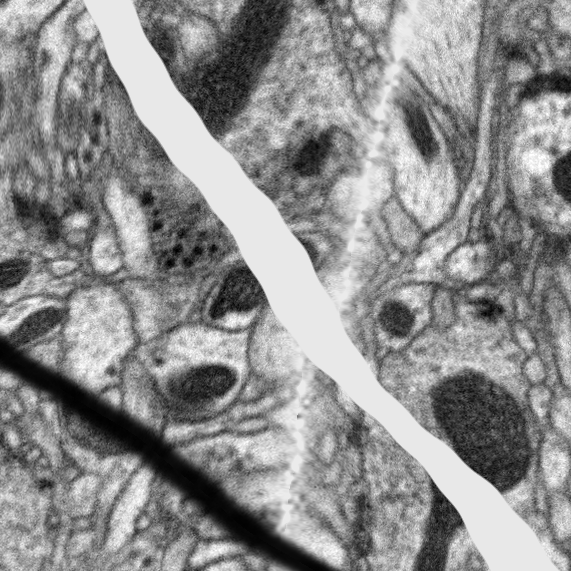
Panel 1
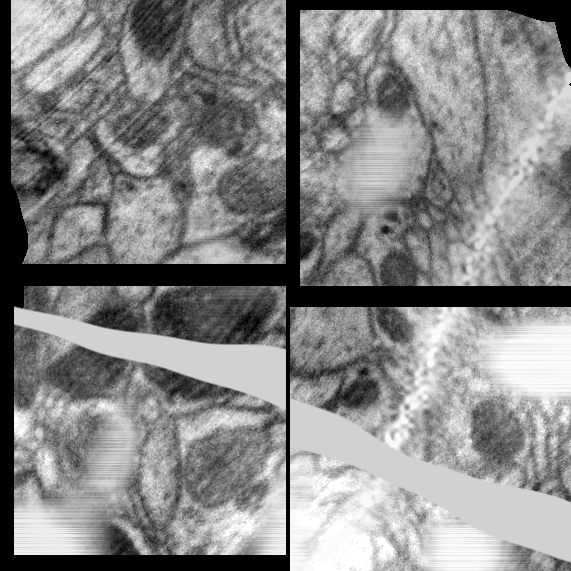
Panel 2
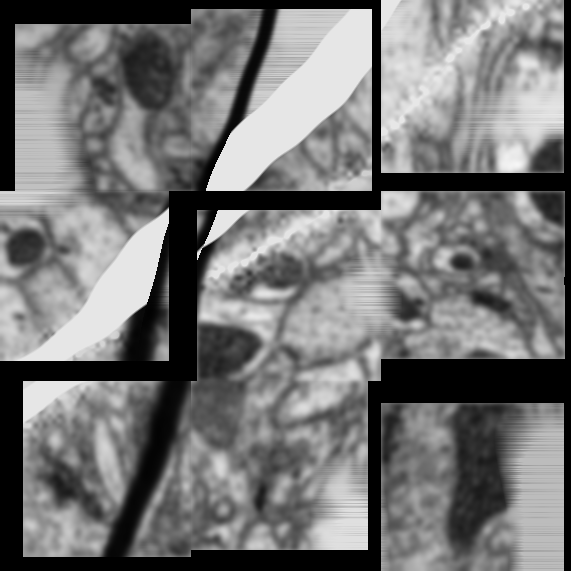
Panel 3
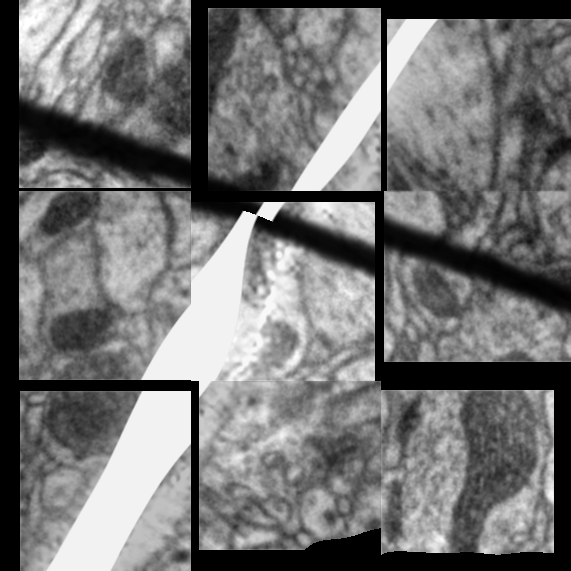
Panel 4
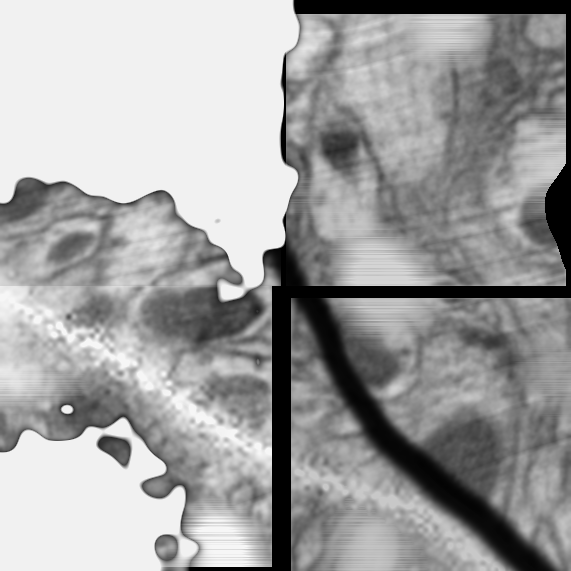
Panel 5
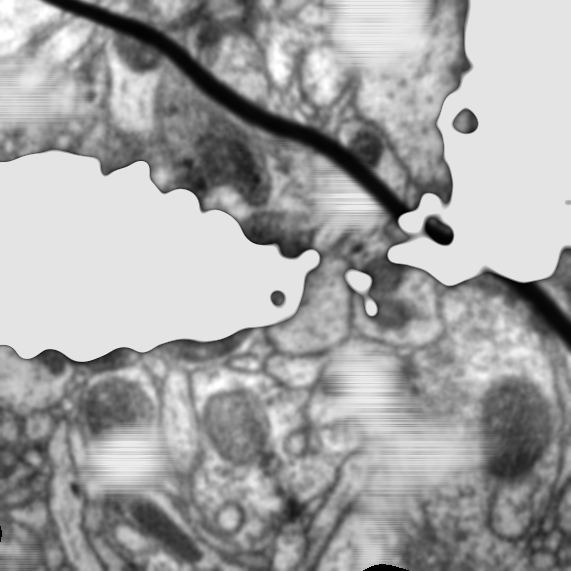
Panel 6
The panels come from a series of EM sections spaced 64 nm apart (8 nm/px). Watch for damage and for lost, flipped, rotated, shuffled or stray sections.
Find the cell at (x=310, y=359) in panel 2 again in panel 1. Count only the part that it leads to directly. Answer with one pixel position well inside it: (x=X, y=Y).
(x=284, y=342)

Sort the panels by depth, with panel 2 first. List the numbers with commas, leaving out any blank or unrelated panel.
2, 6, 5, 3, 4, 1

